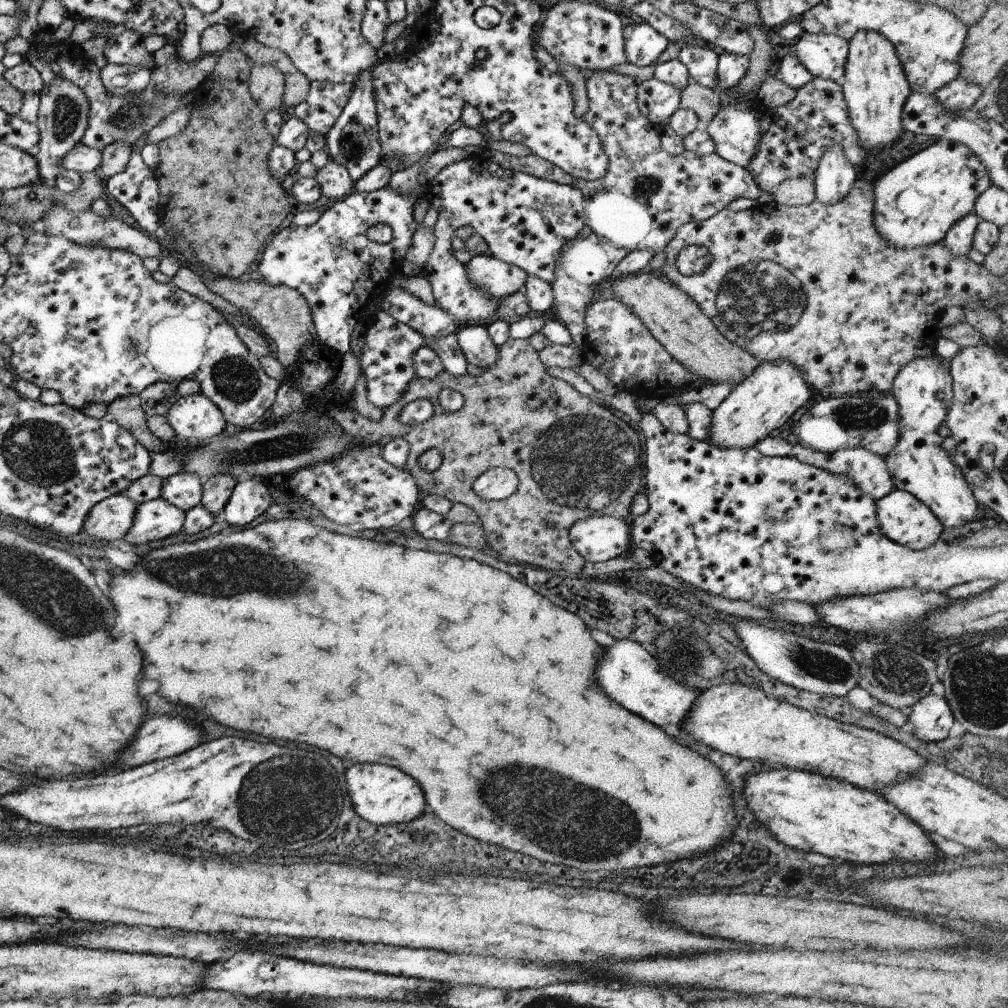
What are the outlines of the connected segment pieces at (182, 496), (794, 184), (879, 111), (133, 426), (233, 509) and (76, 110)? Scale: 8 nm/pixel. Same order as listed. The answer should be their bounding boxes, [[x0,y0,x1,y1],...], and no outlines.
[[159,471,203,513],[773,177,816,206],[839,30,911,158],[108,395,175,453],[221,478,272,528],[34,75,90,189]]

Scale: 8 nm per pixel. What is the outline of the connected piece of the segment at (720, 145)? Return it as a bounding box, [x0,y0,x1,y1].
[705,104,762,169]

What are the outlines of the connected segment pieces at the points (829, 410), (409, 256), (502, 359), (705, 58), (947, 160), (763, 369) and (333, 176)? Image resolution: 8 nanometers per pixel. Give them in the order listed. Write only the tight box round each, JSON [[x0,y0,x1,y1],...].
[[792,392,900,457],[402,226,434,278],[330,338,645,574],[678,46,719,89],[873,139,992,248],[710,360,815,448],[315,158,355,198]]

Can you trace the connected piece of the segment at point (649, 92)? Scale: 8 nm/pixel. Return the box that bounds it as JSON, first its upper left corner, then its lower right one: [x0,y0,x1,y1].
[637,78,684,128]

